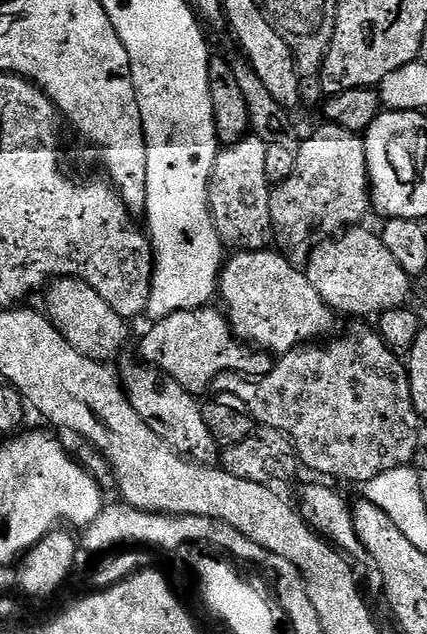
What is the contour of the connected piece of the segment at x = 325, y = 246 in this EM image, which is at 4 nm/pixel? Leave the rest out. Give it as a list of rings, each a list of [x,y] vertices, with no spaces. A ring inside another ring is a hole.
[[[366,225],[351,227],[333,241],[321,243],[310,255],[304,270],[308,281],[312,281],[312,289],[316,289],[330,310],[339,316],[377,317],[383,311],[405,307],[411,302],[411,275],[404,273],[396,257],[388,253],[381,234],[374,232],[373,235]]]

